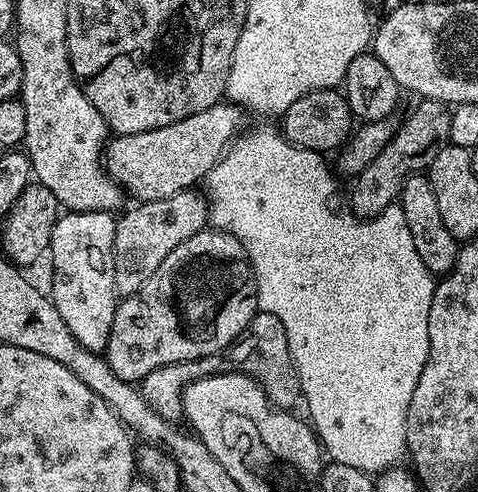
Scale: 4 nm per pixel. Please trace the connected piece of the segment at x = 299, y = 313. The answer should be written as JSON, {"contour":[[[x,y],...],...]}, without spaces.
{"contour":[[[257,126],[254,130],[247,130],[221,155],[215,168],[211,168],[209,177],[204,179],[203,186],[206,186],[204,189],[207,191],[207,201],[211,207],[209,222],[216,229],[235,235],[245,245],[245,251],[257,281],[258,307],[266,314],[279,316],[279,321],[283,323],[283,328],[287,332],[287,344],[291,348],[291,356],[299,376],[303,406],[309,409],[308,421],[316,430],[318,438],[321,439],[324,453],[334,462],[347,464],[347,468],[359,468],[370,476],[380,475],[396,467],[400,463],[397,461],[400,460],[401,454],[403,458],[406,453],[407,408],[411,404],[415,384],[419,384],[423,364],[427,364],[427,356],[430,352],[427,316],[430,315],[431,297],[434,296],[437,283],[435,276],[416,251],[411,230],[407,226],[400,205],[388,206],[377,217],[359,219],[355,217],[353,208],[349,205],[346,191],[341,191],[341,186],[337,183],[338,175],[334,173],[331,166],[331,171],[329,171],[328,164],[321,159],[324,157],[318,151],[308,150],[295,145],[294,142],[288,142],[278,127],[276,130],[273,126]]]}

